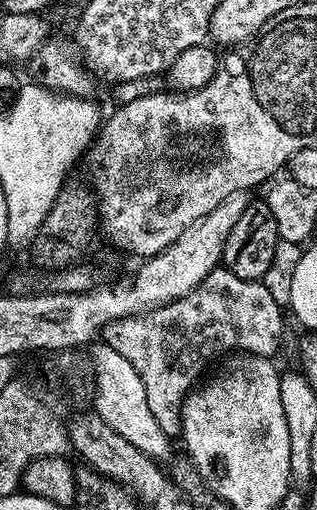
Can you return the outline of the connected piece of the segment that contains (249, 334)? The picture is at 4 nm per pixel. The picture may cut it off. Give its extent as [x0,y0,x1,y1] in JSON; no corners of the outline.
[103,269,285,437]

